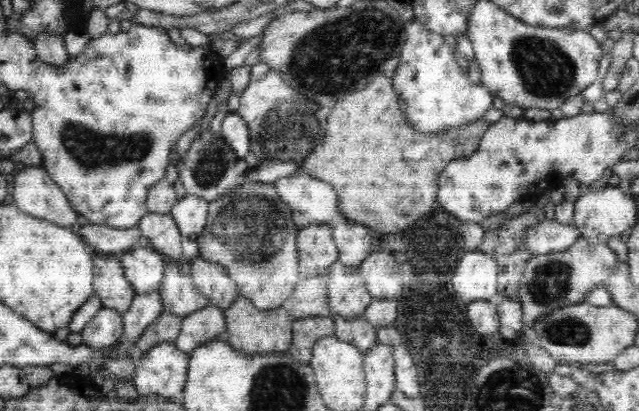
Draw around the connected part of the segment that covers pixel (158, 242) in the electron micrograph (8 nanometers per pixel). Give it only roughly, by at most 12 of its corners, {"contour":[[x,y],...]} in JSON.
{"contour":[[148,212],[137,227],[144,243],[182,262],[182,235],[171,213]]}

